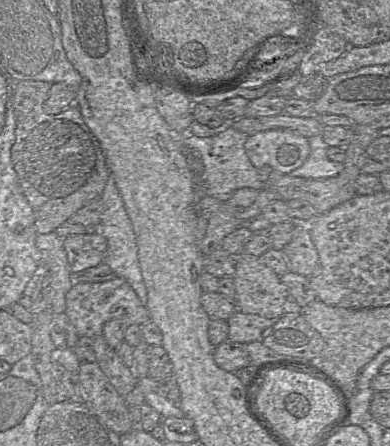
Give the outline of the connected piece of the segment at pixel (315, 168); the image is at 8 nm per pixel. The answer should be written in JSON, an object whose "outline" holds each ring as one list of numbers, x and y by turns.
{"outline":[[321,135,308,138,310,154,305,162,289,173,289,176,307,179,326,179,337,176,343,170,343,163,331,161,326,150,329,147]]}

